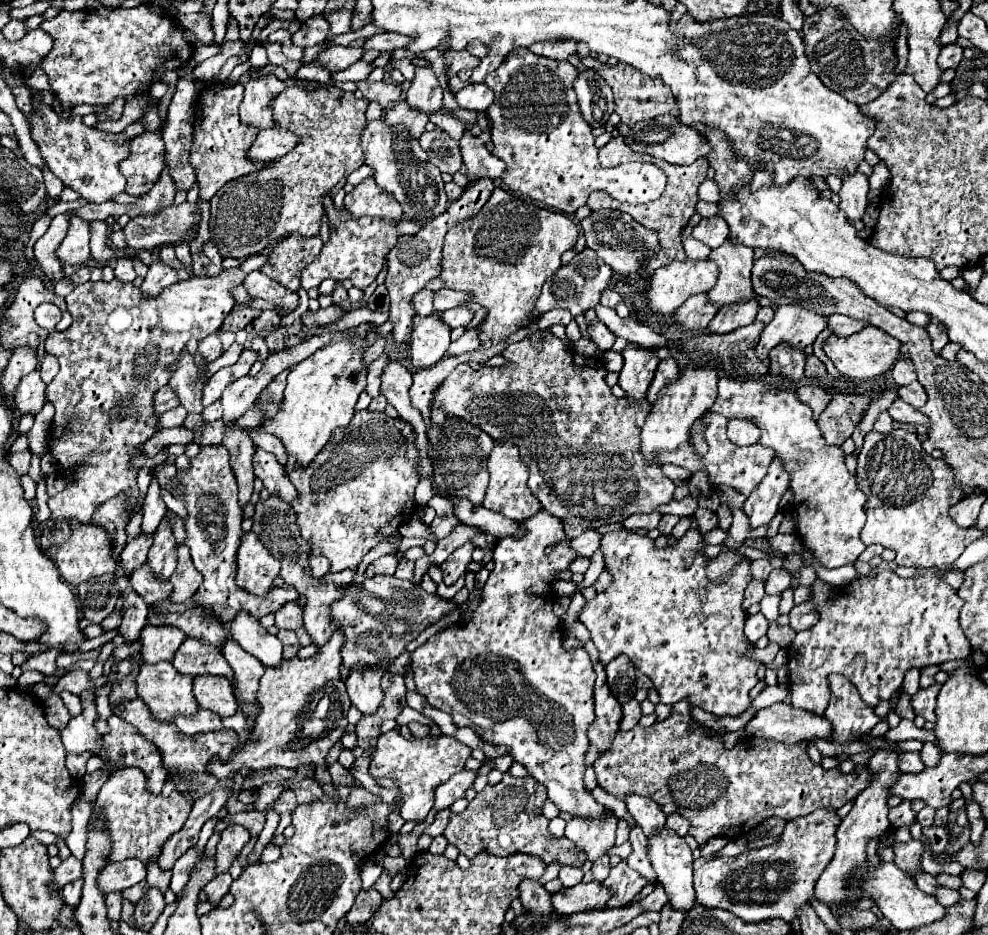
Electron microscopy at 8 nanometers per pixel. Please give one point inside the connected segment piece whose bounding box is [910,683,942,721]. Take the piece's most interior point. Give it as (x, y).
(924, 702)

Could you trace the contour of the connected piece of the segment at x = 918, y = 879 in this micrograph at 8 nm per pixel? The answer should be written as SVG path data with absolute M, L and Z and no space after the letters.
M920 873L920 875L916 875L916 877L912 877L914 879L914 883L918 885L918 889L922 889L926 895L934 895L936 893L936 877L934 875L928 875L928 873Z

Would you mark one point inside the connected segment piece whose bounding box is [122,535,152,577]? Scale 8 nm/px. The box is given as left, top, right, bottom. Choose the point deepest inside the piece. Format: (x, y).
(135, 553)

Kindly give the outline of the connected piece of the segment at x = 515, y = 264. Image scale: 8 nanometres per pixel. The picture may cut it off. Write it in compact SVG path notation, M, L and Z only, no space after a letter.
M496 187L478 215L454 225L446 233L444 251L442 251L444 271L442 271L440 279L450 289L472 293L474 295L472 301L488 307L488 317L484 319L484 325L480 327L478 335L480 335L482 343L488 339L492 339L494 343L500 343L508 335L518 331L520 327L534 321L534 319L530 319L530 313L532 313L532 307L538 299L538 293L540 293L544 281L560 269L562 253L576 245L578 235L580 235L578 227L568 215L536 207L534 203L518 199L510 191Z

